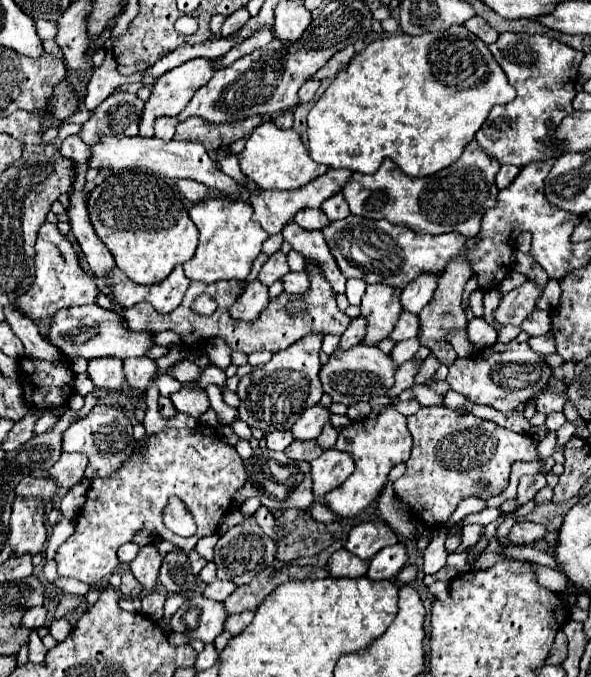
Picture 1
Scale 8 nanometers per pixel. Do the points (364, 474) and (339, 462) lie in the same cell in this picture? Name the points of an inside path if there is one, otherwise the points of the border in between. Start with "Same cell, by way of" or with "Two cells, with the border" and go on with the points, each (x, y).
Two cells, with the border (322, 501), (328, 492), (343, 485), (355, 470), (355, 462), (350, 454), (335, 449), (335, 447)

